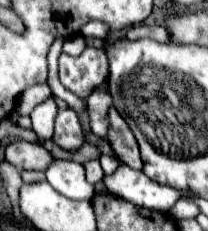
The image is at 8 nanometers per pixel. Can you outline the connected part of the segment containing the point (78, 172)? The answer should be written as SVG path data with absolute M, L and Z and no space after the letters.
M54 160L46 168L46 180L72 200L90 200L94 196L94 186L86 180L84 166L74 160Z

